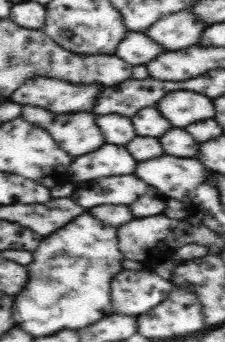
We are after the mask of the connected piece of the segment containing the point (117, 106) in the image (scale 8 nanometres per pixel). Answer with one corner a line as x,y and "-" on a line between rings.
128,79
120,85
104,87
92,111
98,115
118,113
130,117
136,115
136,111
140,111
142,107
156,105
166,93
170,93
170,87
166,87
164,81

